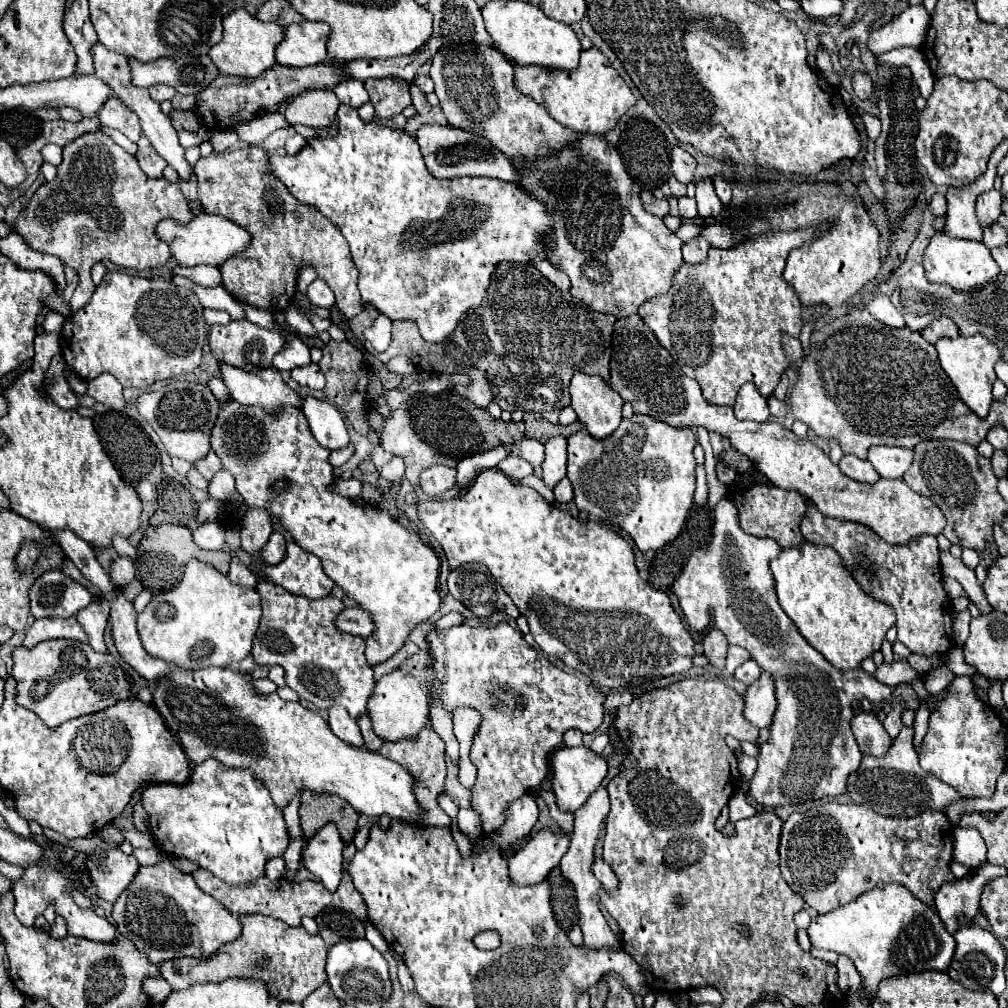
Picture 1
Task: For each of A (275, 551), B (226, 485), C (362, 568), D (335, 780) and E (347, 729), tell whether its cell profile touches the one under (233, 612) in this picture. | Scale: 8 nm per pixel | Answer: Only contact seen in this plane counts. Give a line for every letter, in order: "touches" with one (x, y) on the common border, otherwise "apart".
A: apart
B: apart
C: apart
D: touches (200, 669)
E: apart

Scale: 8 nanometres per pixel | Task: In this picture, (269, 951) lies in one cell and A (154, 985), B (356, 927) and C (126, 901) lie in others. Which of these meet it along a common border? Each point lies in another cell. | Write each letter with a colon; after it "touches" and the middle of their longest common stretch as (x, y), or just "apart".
A: touches (167, 982)
B: touches (323, 940)
C: touches (206, 956)

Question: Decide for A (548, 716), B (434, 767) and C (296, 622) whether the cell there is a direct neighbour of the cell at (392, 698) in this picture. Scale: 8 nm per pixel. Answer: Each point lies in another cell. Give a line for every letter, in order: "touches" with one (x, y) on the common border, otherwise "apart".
A: touches (432, 671)
B: touches (406, 738)
C: touches (370, 698)

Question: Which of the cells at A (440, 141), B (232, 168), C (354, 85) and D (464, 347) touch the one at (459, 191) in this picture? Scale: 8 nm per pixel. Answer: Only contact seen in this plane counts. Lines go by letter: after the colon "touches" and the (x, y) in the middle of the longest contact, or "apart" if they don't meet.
A: touches (455, 176)
B: touches (328, 219)
C: touches (349, 106)
D: touches (464, 312)

